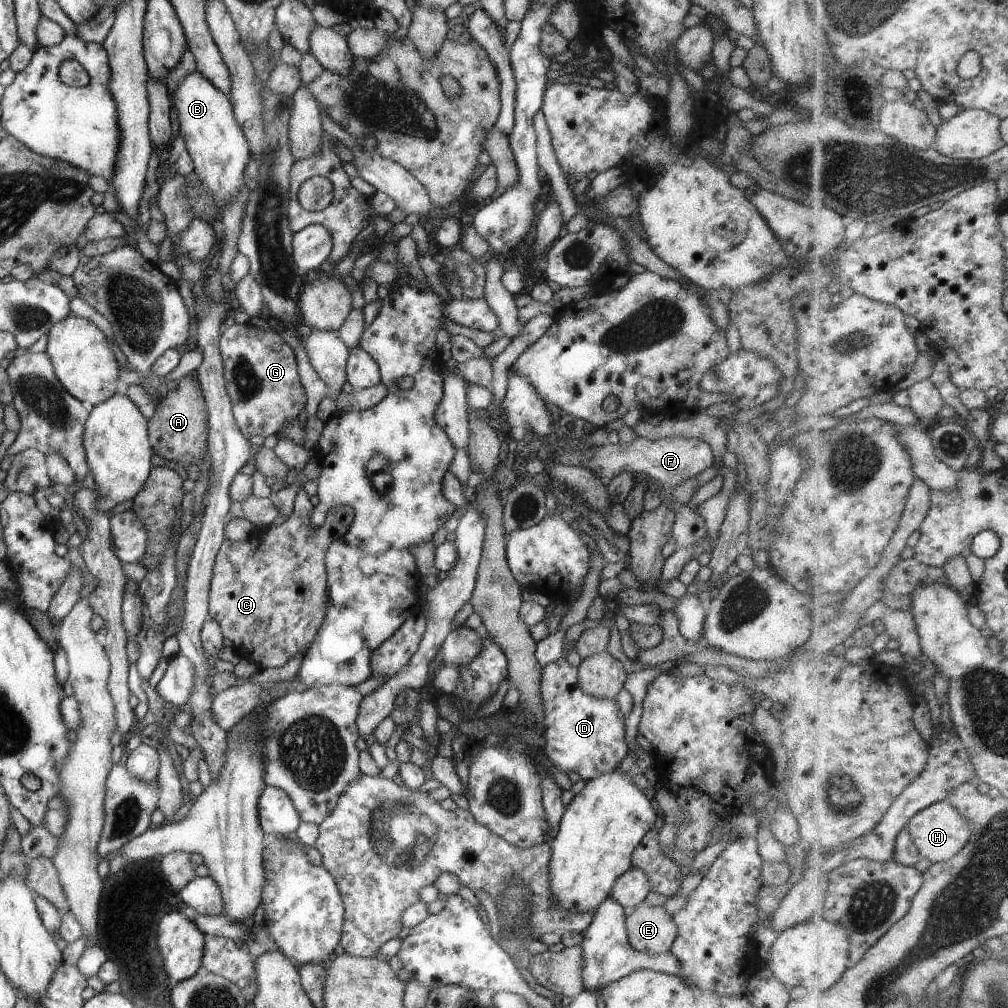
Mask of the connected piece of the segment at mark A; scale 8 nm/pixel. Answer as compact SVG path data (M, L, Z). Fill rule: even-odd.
M183 376L177 382L177 386L167 391L167 394L159 400L159 404L155 405L155 413L146 422L149 443L155 454L163 459L183 461L184 468L189 464L195 465L203 456L208 456L205 420L207 420L207 412L205 412L205 402L203 402L199 384L195 378Z

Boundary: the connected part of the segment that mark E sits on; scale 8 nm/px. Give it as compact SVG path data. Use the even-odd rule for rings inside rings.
M637 906L625 916L624 926L628 944L649 955L670 951L677 935L672 917L661 906Z

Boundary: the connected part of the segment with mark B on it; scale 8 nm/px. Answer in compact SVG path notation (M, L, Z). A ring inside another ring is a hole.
M197 69L176 86L171 104L177 112L179 134L191 159L193 173L199 176L201 184L211 198L215 198L221 211L227 206L229 198L245 186L243 170L250 160L249 144L236 124L232 104Z

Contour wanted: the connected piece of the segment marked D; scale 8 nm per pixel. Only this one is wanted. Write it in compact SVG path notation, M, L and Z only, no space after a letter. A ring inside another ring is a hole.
M562 657L542 668L539 694L543 702L545 724L541 752L563 775L574 772L586 781L603 772L611 772L627 754L624 720L617 712L614 698L585 694L577 683L577 672Z

